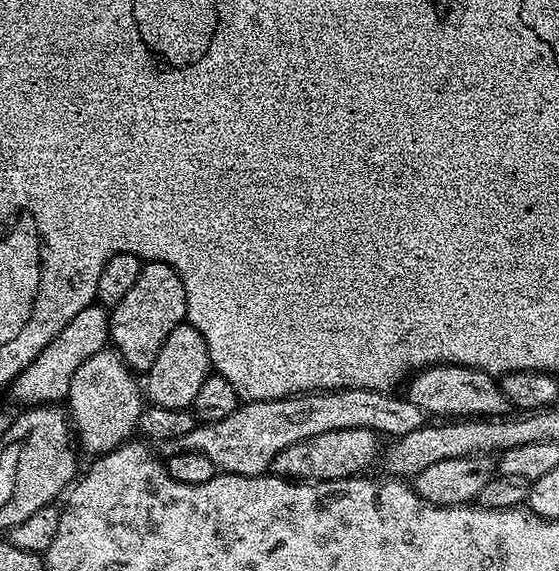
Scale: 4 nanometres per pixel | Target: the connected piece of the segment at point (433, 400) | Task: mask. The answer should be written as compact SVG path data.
M427 365L423 369L417 370L416 373L412 374L408 378L407 386L409 385L409 390L407 390L407 396L411 403L415 403L415 407L419 407L422 411L422 414L429 415L431 413L432 418L435 419L493 419L498 416L498 414L505 415L510 412L511 406L508 399L503 395L503 391L501 390L498 378L494 376L492 373L484 373L483 371L479 371L478 369L472 369L471 367L467 367L466 365Z

